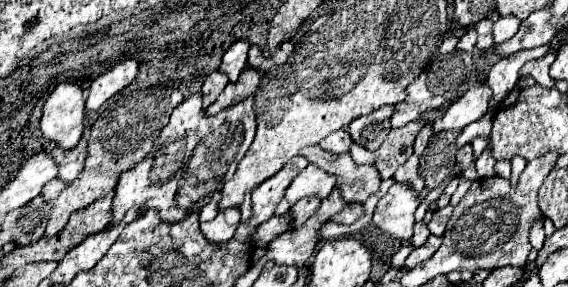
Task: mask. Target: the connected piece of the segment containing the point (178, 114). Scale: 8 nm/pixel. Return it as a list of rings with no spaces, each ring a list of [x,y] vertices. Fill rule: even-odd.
[[[199,93],[191,95],[189,99],[179,103],[175,107],[175,111],[171,113],[167,127],[159,133],[159,137],[153,143],[153,151],[149,153],[149,159],[147,159],[147,163],[151,163],[151,167],[139,169],[139,165],[137,165],[137,167],[125,171],[125,175],[121,175],[121,179],[117,181],[117,187],[113,189],[113,193],[115,193],[113,195],[113,219],[111,219],[109,227],[117,225],[129,209],[139,209],[141,215],[149,209],[157,209],[165,223],[181,223],[181,219],[185,219],[185,215],[189,215],[189,211],[201,211],[201,207],[205,207],[211,201],[213,193],[221,191],[223,183],[233,177],[237,163],[243,159],[249,145],[253,143],[255,127],[257,127],[257,123],[255,123],[255,111],[253,111],[251,97],[219,111],[213,117],[201,115],[201,95]]]

